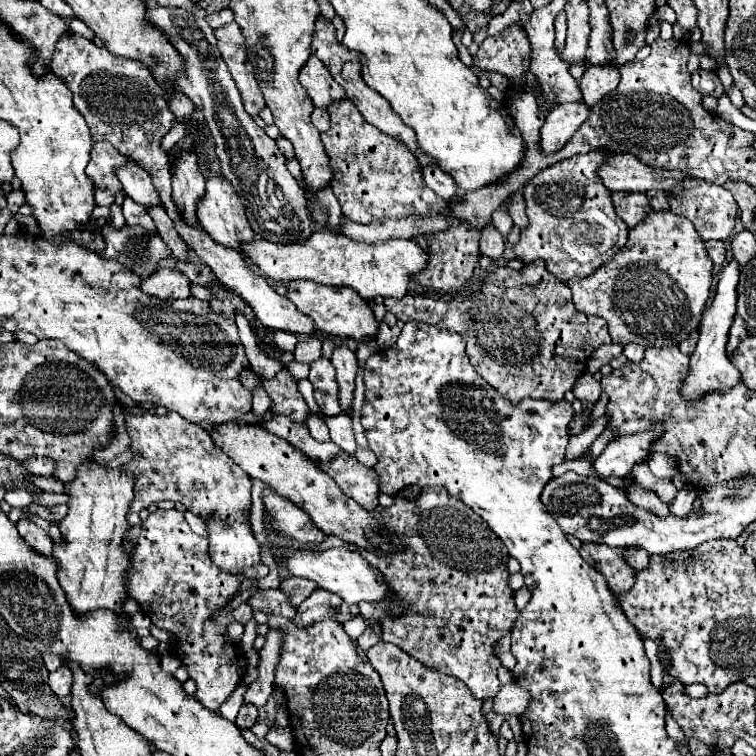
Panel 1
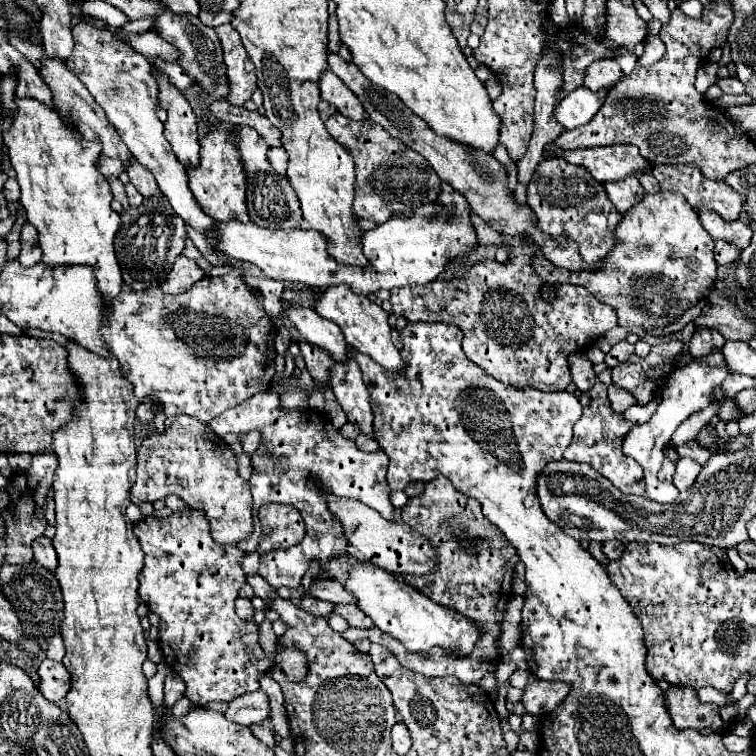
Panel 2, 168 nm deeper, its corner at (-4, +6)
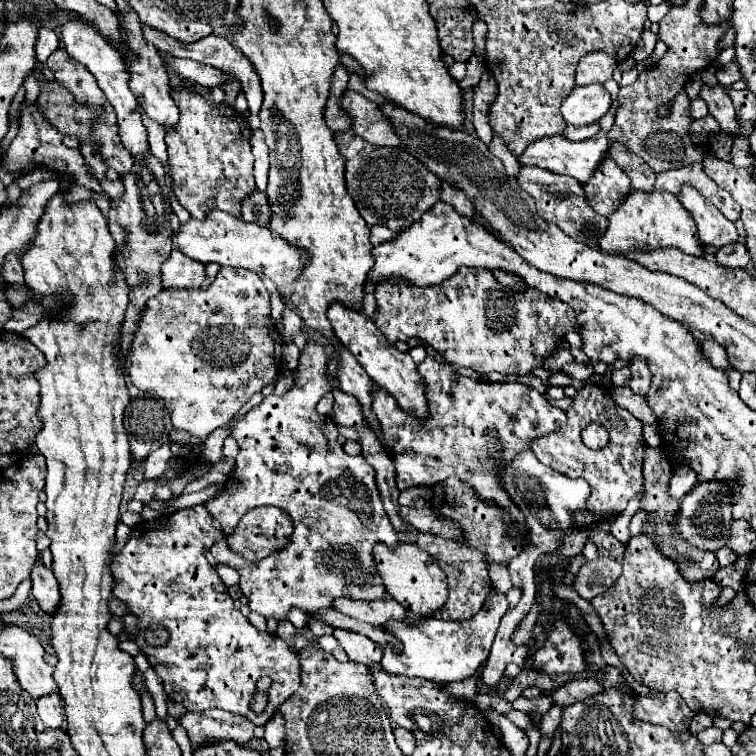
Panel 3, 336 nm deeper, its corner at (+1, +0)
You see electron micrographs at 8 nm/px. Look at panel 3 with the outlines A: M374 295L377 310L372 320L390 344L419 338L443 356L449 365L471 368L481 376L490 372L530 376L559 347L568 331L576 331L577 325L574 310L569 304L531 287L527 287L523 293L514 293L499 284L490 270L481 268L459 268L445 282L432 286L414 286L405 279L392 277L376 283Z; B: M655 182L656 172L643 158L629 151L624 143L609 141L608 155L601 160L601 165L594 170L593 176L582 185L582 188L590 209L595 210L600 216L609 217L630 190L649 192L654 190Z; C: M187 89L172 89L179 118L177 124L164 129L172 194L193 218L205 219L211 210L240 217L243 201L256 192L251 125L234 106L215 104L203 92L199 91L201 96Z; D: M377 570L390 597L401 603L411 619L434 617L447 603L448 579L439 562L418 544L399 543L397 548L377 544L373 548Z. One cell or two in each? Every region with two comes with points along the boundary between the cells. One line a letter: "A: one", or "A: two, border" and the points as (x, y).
A: one
B: two, border (607, 156), (629, 178), (629, 185), (632, 188)
C: one
D: one

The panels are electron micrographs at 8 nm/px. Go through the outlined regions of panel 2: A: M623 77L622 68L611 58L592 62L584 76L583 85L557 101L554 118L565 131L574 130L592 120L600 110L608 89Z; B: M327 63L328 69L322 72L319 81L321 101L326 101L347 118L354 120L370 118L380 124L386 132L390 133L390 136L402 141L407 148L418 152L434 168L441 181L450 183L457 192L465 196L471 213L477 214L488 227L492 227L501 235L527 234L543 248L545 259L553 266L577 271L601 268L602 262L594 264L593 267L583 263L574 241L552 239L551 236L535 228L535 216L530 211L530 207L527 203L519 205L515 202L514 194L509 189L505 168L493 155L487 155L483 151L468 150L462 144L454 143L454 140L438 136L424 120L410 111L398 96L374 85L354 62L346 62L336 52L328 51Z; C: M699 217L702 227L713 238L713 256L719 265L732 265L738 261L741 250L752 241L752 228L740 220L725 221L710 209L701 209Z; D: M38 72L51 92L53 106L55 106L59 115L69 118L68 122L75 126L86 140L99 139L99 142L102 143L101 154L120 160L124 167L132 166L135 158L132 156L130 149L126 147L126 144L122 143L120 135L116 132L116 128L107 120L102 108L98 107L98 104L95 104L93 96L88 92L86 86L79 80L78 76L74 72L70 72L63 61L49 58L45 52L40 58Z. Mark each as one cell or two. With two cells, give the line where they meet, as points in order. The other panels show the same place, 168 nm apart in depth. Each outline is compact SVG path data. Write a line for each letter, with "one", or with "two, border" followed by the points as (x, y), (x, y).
A: two, border (582, 85), (585, 85), (592, 91), (600, 90), (603, 87), (607, 89)
B: two, border (328, 69), (355, 95), (367, 117)
C: two, border (715, 241), (718, 238), (724, 239), (740, 250)
D: one

